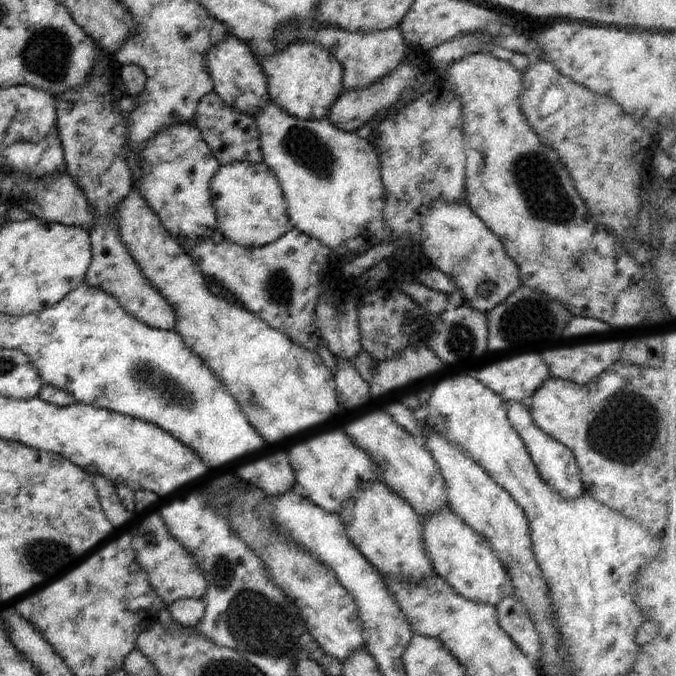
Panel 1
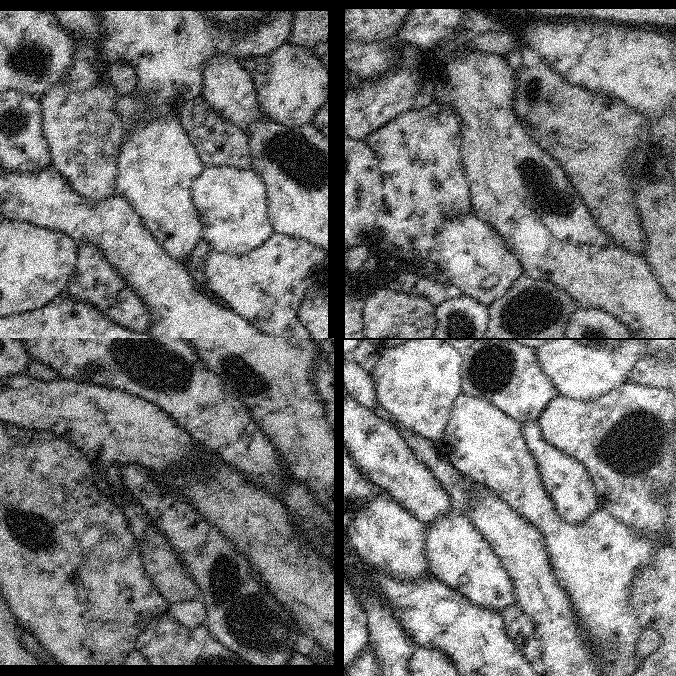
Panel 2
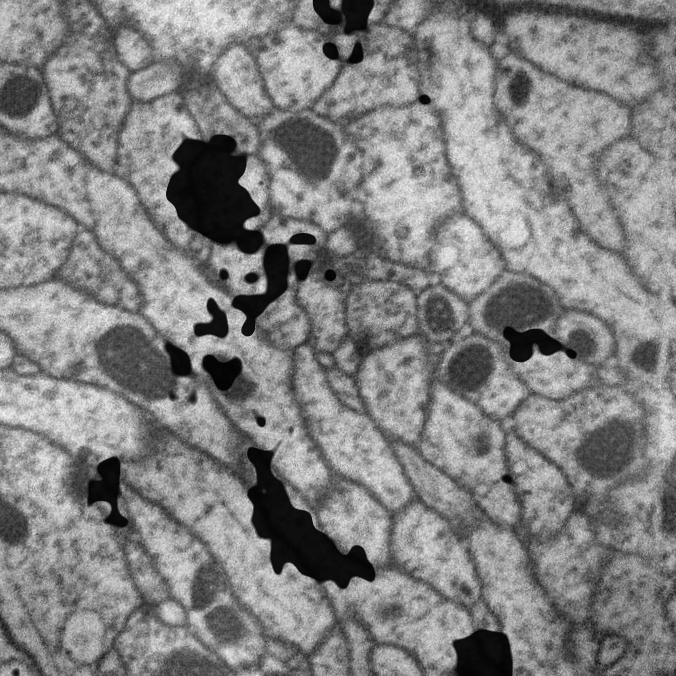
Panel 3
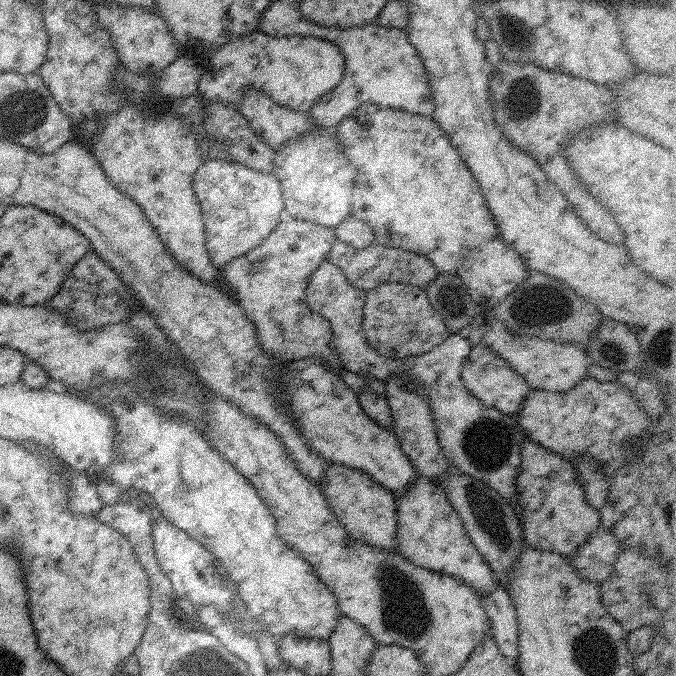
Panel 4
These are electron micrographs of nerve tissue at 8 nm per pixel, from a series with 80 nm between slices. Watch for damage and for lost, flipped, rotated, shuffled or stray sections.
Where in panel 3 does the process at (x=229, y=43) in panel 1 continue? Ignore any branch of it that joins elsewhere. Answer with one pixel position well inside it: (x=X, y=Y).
(x=234, y=72)

